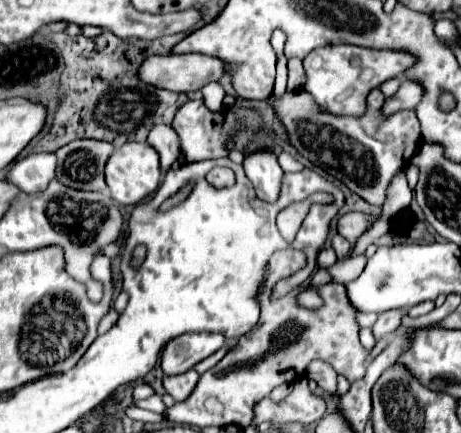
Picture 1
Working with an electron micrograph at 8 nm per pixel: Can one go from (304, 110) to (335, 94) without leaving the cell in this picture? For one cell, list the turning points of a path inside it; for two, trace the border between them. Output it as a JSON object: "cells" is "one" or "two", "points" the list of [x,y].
{"cells":"two","points":[[302,89],[306,90],[313,97],[318,109],[332,114],[334,117],[355,118],[365,115],[365,112],[368,110],[368,95],[375,89]]}

